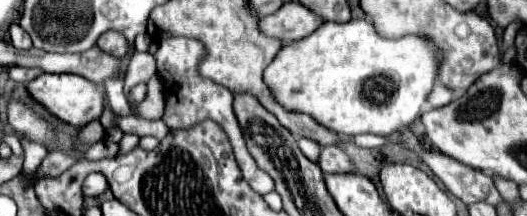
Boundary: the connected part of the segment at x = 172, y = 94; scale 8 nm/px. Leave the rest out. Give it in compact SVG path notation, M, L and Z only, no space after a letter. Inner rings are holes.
M169 37L169 41L159 43L159 49L155 51L155 63L157 63L157 75L163 81L163 93L165 93L165 111L163 111L161 121L169 127L169 131L191 129L197 123L203 123L207 119L221 125L229 137L233 155L237 159L237 165L245 181L249 183L253 191L265 195L273 191L275 185L273 185L273 179L263 169L259 169L259 165L255 163L255 159L249 155L245 147L245 139L237 125L237 117L233 117L233 93L225 89L223 85L217 85L199 75L199 65L205 59L205 53L207 53L205 45L191 37Z

